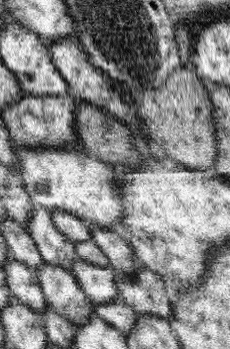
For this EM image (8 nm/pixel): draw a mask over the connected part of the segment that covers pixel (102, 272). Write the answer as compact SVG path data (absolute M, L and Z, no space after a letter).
M75 257L71 273L95 305L111 303L120 295L115 284L116 271L112 267L96 266Z

